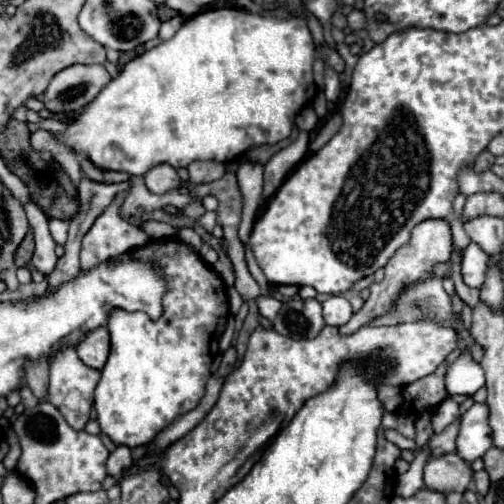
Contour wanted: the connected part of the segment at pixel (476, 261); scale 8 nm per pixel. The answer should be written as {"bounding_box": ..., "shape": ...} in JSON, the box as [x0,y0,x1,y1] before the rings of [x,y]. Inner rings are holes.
{"bounding_box":[461,243,487,289],"shape":[[[469,243],[469,247],[463,253],[461,261],[461,273],[463,273],[463,283],[473,289],[481,289],[485,275],[487,275],[487,253],[477,245]]]}

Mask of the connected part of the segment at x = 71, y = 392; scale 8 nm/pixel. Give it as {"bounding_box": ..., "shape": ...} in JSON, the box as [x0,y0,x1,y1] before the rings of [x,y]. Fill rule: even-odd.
{"bounding_box":[47,349,101,431],"shape":[[[63,349],[61,353],[57,353],[51,363],[49,363],[49,395],[47,395],[47,401],[53,403],[61,415],[65,417],[65,421],[81,431],[85,429],[87,421],[89,421],[89,413],[91,413],[91,407],[93,407],[93,391],[97,387],[101,379],[101,371],[97,369],[89,369],[75,353],[75,349]]]}

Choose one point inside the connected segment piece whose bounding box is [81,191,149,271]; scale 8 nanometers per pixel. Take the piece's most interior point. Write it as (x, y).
(110, 236)

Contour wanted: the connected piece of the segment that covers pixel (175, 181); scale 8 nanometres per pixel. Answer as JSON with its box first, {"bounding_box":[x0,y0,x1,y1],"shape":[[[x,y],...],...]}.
{"bounding_box":[143,163,181,193],"shape":[[[161,163],[161,165],[155,165],[153,169],[149,169],[145,173],[143,181],[145,181],[147,189],[153,193],[167,193],[167,191],[177,189],[181,185],[177,171],[167,163]]]}

